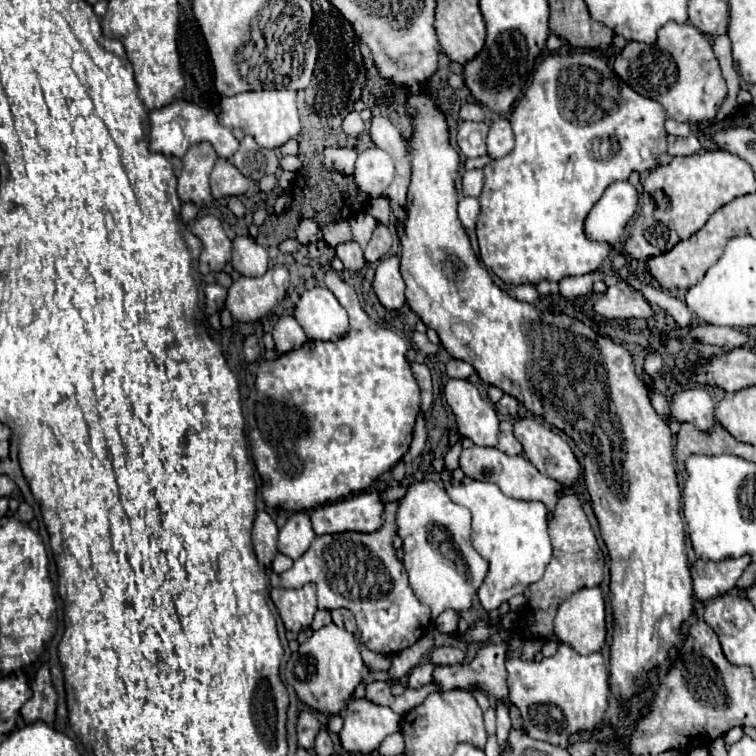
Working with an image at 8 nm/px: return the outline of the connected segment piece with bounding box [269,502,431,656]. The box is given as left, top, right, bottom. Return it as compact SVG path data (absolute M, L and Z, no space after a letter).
M395 502L385 506L383 512L383 528L363 534L363 532L341 532L341 534L325 534L325 536L317 536L315 542L311 544L311 548L293 562L293 568L283 572L283 574L271 574L271 586L279 586L279 588L301 588L309 582L313 582L317 586L317 606L321 610L335 610L335 608L347 608L353 612L357 628L363 636L363 644L377 654L383 656L395 656L407 648L411 648L425 632L425 628L431 622L431 608L427 608L427 604L423 604L409 580L407 580L407 570L403 566L403 562L397 558L395 548L391 544L395 536Z

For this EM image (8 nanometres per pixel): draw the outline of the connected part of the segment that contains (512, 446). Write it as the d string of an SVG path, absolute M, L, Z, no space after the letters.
M503 420L501 422L501 432L499 432L499 444L497 448L501 452L507 452L509 456L517 456L517 454L523 454L523 446L519 444L519 440L513 436L513 426L511 422Z

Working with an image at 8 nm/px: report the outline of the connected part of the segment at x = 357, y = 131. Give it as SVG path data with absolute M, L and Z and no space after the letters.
M349 112L349 114L345 116L345 120L343 120L343 132L349 134L349 136L353 136L353 138L359 138L363 130L365 130L365 128L363 128L361 116L359 116L357 112Z

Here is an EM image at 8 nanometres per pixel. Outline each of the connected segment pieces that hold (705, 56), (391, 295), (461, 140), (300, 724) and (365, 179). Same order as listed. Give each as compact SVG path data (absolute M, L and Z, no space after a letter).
M665 24L653 46L629 42L615 58L613 70L635 92L657 100L675 122L707 122L715 116L727 96L727 86L713 54L713 46L709 38L691 24Z
M389 256L383 258L375 270L373 290L379 298L379 302L387 310L399 310L405 304L405 282L399 272L399 258Z
M461 122L457 132L457 146L465 158L477 158L487 154L485 138L489 126L485 122Z
M301 712L299 720L297 720L297 744L301 748L311 750L313 742L315 742L315 736L317 736L321 726L323 724L317 720L317 716L313 716L311 712Z
M377 146L363 150L355 162L355 184L361 192L369 194L371 198L379 198L383 190L391 184L395 174L395 166L391 156Z

